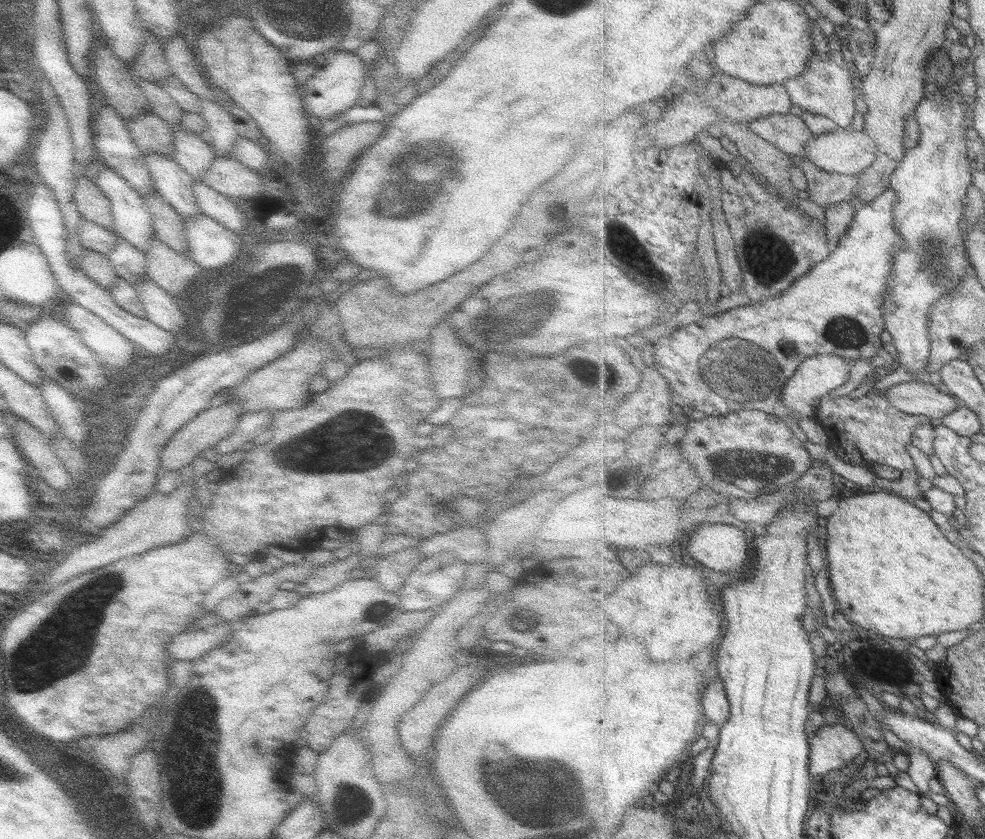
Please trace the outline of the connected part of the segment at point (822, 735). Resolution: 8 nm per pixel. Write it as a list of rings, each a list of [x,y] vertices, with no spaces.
[[[850,725],[824,727],[812,739],[812,776],[842,769],[863,754],[866,754],[865,745]]]

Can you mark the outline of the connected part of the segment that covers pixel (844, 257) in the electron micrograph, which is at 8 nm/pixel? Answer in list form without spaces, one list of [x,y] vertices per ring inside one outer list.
[[[890,188],[862,206],[852,227],[838,246],[834,247],[833,253],[784,294],[776,298],[756,300],[758,303],[753,301],[753,304],[735,307],[716,315],[704,316],[702,320],[696,319],[677,330],[657,332],[653,342],[656,352],[653,360],[657,369],[671,380],[676,406],[688,406],[712,416],[726,416],[732,411],[746,408],[776,415],[781,412],[782,401],[772,402],[778,398],[767,398],[766,393],[783,394],[786,384],[792,380],[806,359],[837,354],[849,361],[865,359],[878,362],[878,353],[885,347],[880,334],[884,334],[887,329],[885,304],[890,289],[888,281],[894,271],[894,255],[896,251],[906,247],[894,220],[894,207],[898,198],[898,193]]]

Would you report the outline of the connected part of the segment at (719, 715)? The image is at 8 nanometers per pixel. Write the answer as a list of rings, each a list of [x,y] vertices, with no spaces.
[[[713,675],[712,680],[708,684],[708,688],[704,691],[704,706],[707,713],[707,719],[721,727],[726,725],[732,717],[732,707],[726,687],[720,676]]]

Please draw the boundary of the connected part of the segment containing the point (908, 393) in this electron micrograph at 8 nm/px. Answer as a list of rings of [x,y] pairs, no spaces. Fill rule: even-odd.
[[[913,380],[894,385],[887,390],[887,397],[902,412],[930,418],[943,419],[963,406],[953,394],[948,394],[925,380]]]

